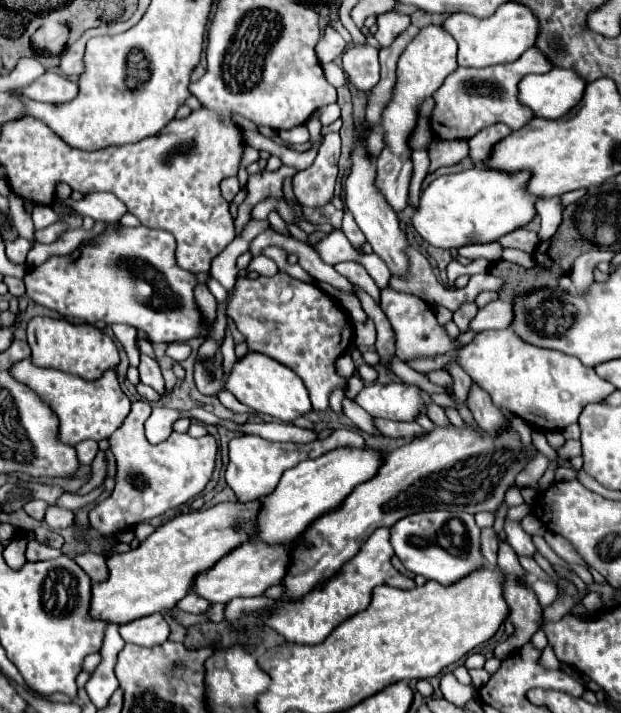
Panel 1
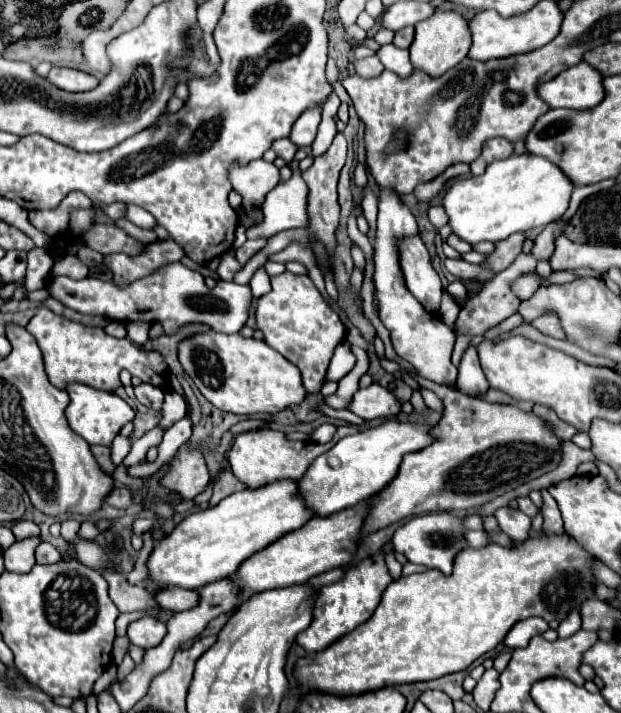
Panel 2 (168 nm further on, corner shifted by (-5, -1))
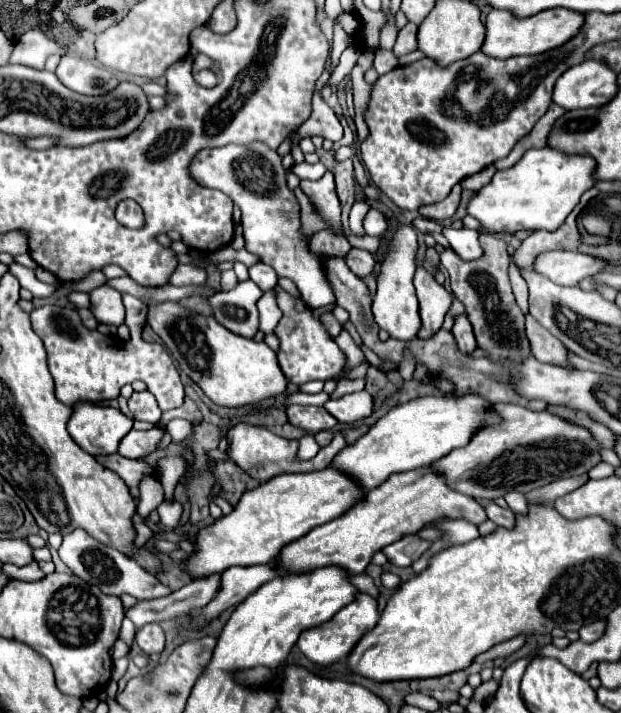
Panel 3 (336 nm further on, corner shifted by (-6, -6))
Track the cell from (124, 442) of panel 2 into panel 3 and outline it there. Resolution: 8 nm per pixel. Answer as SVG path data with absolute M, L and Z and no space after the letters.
M149 429L149 431L129 431L121 443L119 453L129 459L141 459L145 455L151 455L157 447L157 441L161 441L163 431L161 429Z

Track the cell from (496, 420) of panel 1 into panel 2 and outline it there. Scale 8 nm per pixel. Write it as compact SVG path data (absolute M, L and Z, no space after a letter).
M470 346L460 362L460 368L458 368L458 388L462 394L466 396L474 396L478 398L480 394L488 392L488 380L480 368L480 362L478 362L478 354L476 354L476 348Z

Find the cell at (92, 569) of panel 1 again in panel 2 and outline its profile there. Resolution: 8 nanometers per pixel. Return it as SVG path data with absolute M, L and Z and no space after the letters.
M104 570L102 572L104 580L110 586L110 598L112 602L118 606L120 612L132 612L132 610L144 610L148 606L154 606L156 602L152 598L148 598L148 594L144 594L144 588L132 586L124 574L118 572L110 572Z

